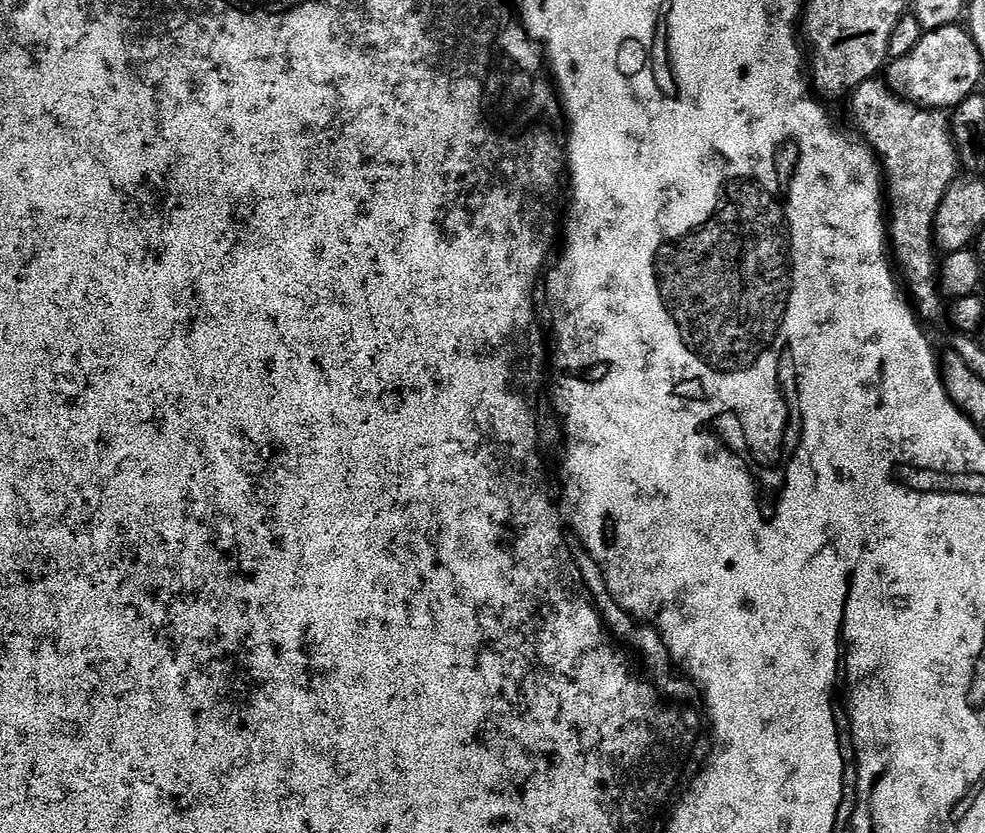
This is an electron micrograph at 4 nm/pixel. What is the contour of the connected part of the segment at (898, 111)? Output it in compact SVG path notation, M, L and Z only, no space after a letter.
M880 78L862 82L862 86L858 86L850 94L851 100L852 120L857 128L855 131L875 152L882 169L882 180L886 185L886 227L899 279L906 285L907 295L910 297L912 307L916 310L917 317L924 322L940 320L946 316L946 308L944 312L946 300L940 291L938 279L938 249L934 235L936 215L938 206L942 206L942 198L946 190L958 176L956 139L952 137L949 117L943 111L921 108L911 100L905 100L904 97L896 95Z

